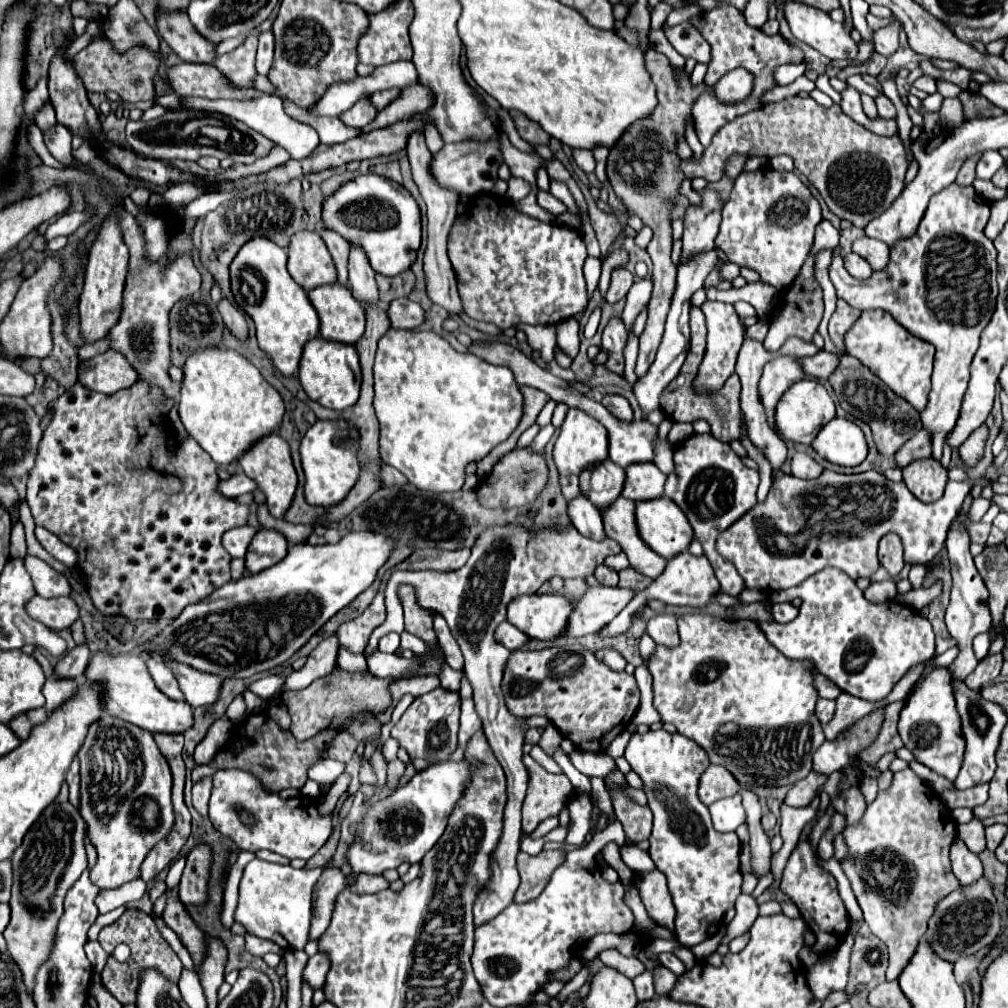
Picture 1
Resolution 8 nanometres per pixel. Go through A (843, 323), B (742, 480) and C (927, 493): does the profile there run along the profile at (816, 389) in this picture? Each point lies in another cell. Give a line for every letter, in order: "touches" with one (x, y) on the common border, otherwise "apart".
A: apart
B: apart
C: apart

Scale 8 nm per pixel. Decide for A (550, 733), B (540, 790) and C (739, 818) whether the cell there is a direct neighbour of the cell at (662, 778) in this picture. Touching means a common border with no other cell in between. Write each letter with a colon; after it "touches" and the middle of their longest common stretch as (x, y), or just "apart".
A: apart
B: apart
C: touches (713, 824)

